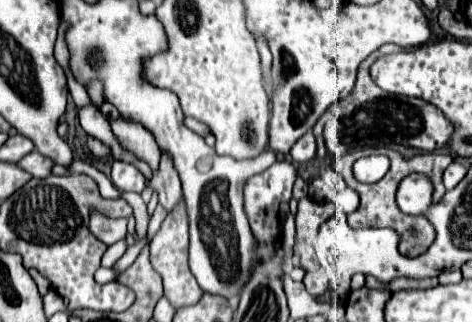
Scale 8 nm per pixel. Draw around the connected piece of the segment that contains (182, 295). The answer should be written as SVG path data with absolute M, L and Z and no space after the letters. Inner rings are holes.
M181 200L173 212L163 220L159 232L153 236L151 244L149 244L149 252L151 252L151 266L159 272L159 276L163 278L163 288L165 288L165 298L175 306L193 306L201 300L203 290L199 288L197 280L193 278L191 270L189 270L189 216L185 210L185 200Z

